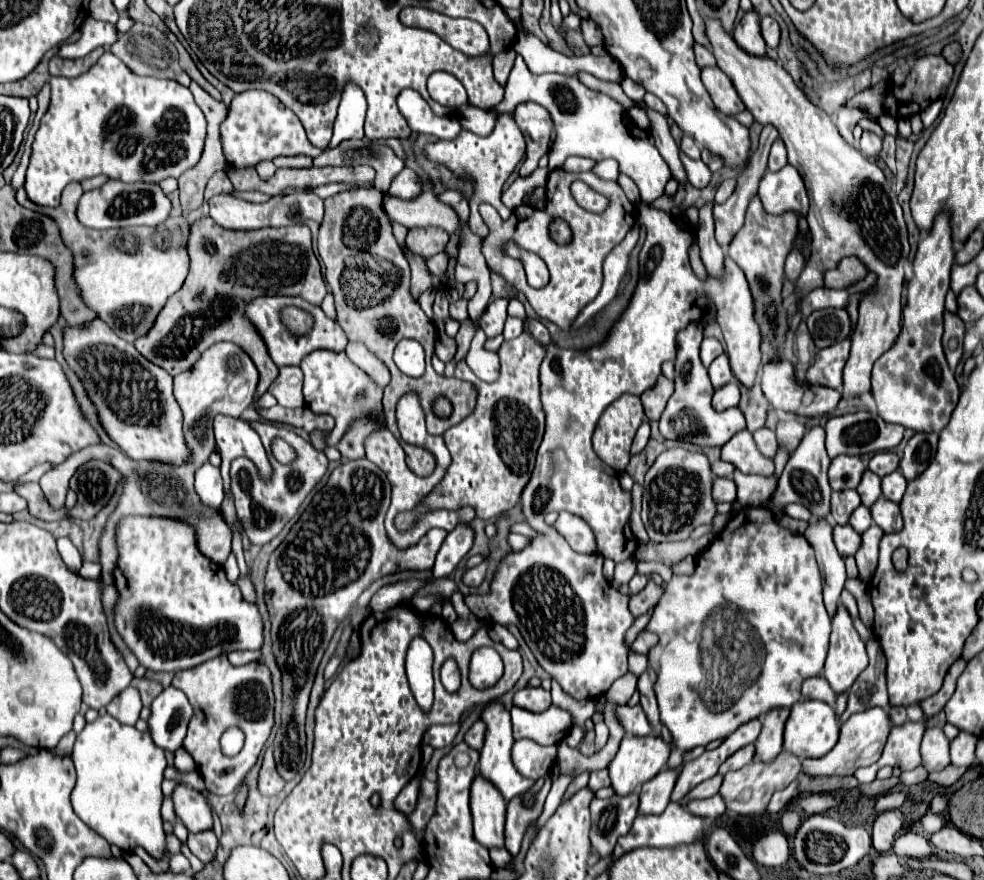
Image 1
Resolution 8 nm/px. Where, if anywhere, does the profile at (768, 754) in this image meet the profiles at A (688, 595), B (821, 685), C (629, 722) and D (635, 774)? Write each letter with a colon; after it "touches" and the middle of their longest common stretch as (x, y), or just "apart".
A: touches (775, 708)
B: apart
C: apart
D: apart

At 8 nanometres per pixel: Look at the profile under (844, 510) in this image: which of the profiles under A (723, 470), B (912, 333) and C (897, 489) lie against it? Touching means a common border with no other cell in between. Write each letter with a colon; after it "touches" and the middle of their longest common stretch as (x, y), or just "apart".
A: apart
B: apart
C: apart

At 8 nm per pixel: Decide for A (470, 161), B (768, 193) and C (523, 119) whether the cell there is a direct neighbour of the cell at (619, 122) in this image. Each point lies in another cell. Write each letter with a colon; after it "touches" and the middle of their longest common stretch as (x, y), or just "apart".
A: touches (504, 114)
B: apart
C: touches (541, 106)

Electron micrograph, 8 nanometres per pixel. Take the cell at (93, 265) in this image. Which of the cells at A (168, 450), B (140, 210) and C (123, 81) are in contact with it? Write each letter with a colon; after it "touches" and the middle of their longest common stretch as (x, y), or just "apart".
A: touches (109, 326)
B: touches (106, 228)
C: touches (61, 192)

